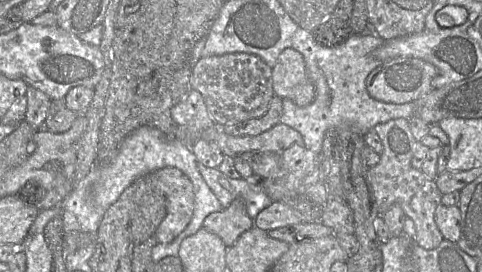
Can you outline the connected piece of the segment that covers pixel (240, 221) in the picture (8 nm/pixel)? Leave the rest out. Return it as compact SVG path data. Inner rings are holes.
M237 198L226 209L209 214L203 223L204 229L222 239L226 247L254 226L254 220L246 211L245 202Z

